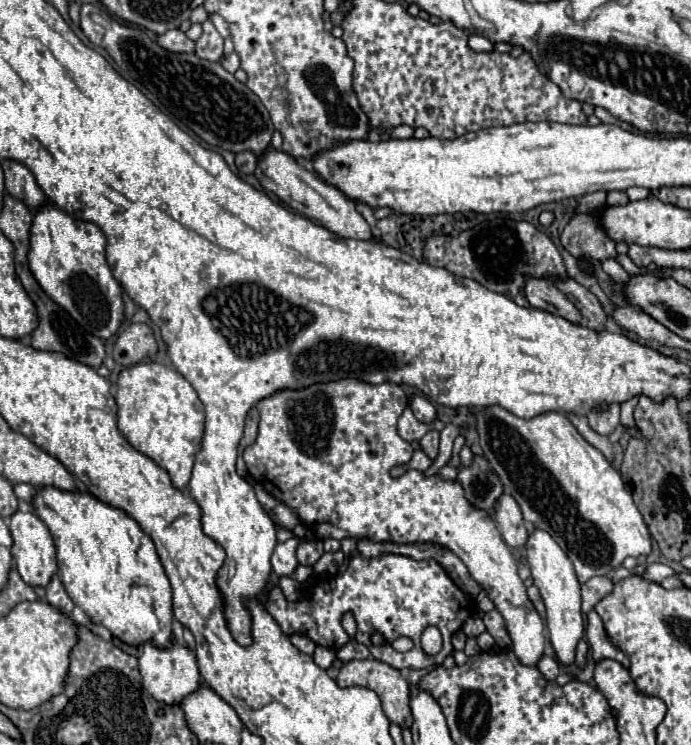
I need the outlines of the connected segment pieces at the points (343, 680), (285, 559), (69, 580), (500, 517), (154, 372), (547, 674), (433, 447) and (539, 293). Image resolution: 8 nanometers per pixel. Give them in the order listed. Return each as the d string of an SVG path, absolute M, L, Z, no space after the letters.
M368 658L368 660L350 660L350 662L346 662L340 668L336 684L340 688L364 686L364 688L374 690L380 696L384 714L388 716L390 722L398 724L400 728L410 728L412 726L414 718L412 718L412 712L410 712L410 684L408 684L408 680L402 678L402 674L396 668L392 668L392 666L388 666L388 664L380 662L380 660L374 660L374 658Z
M292 536L286 542L276 544L276 550L272 554L272 568L274 568L276 576L292 576L294 574L294 570L298 566L298 560L296 560L298 542L304 542L304 538Z
M40 488L34 496L34 512L50 528L52 540L56 544L56 560L62 584L76 606L80 606L86 616L112 632L128 646L140 646L144 642L158 642L158 646L170 646L172 638L172 588L164 576L164 568L158 560L152 540L140 530L140 526L126 516L122 510L112 508L86 492L62 492L58 488Z
M504 492L502 498L498 498L498 506L494 506L494 520L500 528L504 542L510 548L526 544L528 526L522 518L522 512L518 510L518 504L514 502L514 498L510 498L510 494Z
M140 362L120 372L118 376L118 428L124 438L142 454L164 468L174 488L186 490L194 466L194 456L200 450L204 434L204 406L190 386L190 382L176 370L156 364Z
M542 656L536 666L538 666L538 670L544 674L544 678L548 678L548 680L556 680L558 674L560 674L558 662L556 662L554 658L550 658L550 656Z
M428 430L426 436L420 440L422 450L434 460L438 456L438 440L440 440L440 432L438 430Z
M528 278L526 286L524 286L524 296L530 302L530 306L546 310L552 314L558 314L570 322L580 322L582 316L578 312L578 308L548 280L542 278Z

